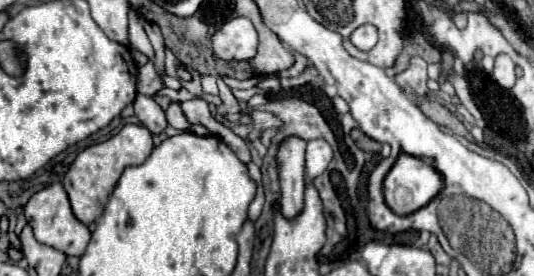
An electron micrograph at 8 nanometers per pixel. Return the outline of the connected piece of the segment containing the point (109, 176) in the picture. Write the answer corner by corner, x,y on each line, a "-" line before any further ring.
125,125
111,139
97,143
97,145
91,145
85,151
81,151
75,157
75,161
69,165
69,169
63,177
63,187
69,195
71,209
73,209
75,217
85,225
97,221
103,215
105,205
109,201
109,195
115,189
123,169
129,165
141,165
151,155
151,149
153,149
153,139
151,139
151,131
147,127

